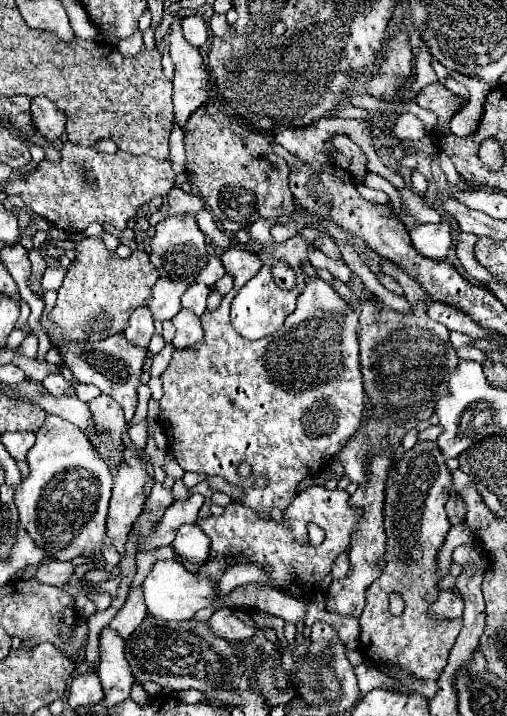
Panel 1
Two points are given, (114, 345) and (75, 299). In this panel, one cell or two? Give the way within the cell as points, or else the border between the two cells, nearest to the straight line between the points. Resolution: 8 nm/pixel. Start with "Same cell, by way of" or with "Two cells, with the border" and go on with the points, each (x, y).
Two cells, with the border (49, 315), (51, 320), (62, 328), (66, 343), (70, 341), (75, 341), (76, 343), (89, 341), (93, 343), (109, 336), (123, 333)

